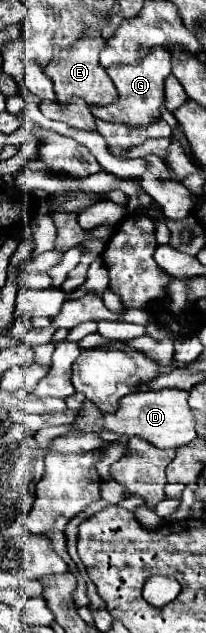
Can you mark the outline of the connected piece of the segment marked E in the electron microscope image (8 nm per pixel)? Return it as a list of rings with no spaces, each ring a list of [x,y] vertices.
[[[86,31],[86,35],[78,41],[78,45],[74,45],[74,49],[54,53],[54,59],[44,69],[44,73],[54,83],[58,103],[68,103],[74,97],[84,99],[88,105],[110,105],[110,103],[118,101],[120,95],[116,93],[116,87],[110,81],[106,69],[102,69],[102,65],[98,61],[104,47],[106,47],[106,41],[100,37],[98,31]]]

